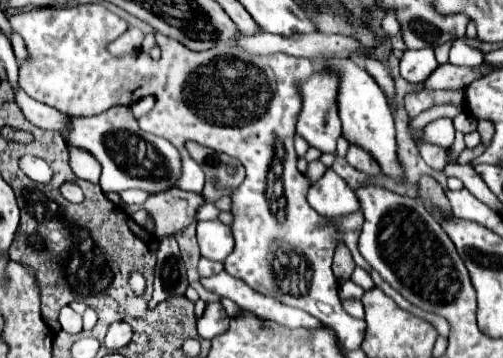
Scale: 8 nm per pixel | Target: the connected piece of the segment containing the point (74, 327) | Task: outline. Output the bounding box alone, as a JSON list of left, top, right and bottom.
[59,307,83,333]

